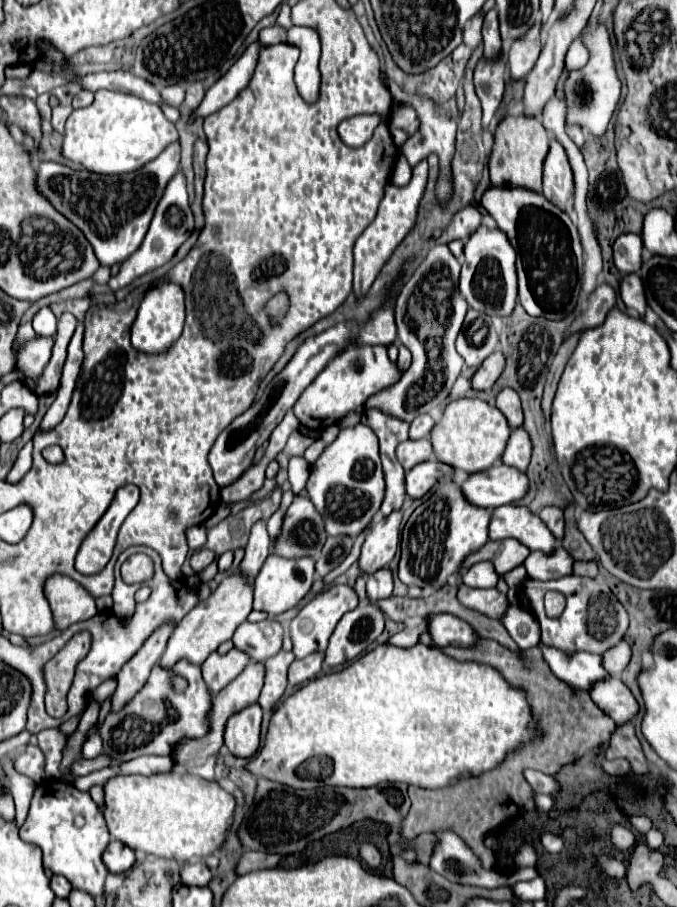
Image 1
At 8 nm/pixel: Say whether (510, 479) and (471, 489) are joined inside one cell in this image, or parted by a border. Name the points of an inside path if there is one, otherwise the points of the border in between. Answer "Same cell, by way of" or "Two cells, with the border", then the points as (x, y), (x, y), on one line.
Same cell, by way of (501, 498), (473, 492)

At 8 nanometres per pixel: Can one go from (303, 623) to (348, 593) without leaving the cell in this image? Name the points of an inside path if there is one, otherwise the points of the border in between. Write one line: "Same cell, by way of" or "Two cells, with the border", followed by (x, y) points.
Same cell, by way of (302, 620), (323, 604)

